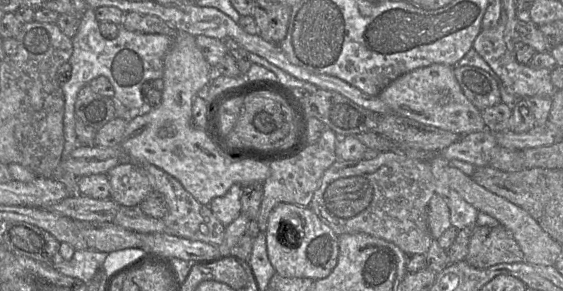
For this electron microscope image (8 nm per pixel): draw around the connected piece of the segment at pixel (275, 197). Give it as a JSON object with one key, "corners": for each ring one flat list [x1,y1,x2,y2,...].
{"corners":[[326,127,315,143,307,145,297,155,269,163,270,175,262,184,263,198,256,217,259,232,266,232,269,215,280,203,310,207,324,172,337,160,335,153,337,141,338,136,333,130]]}

